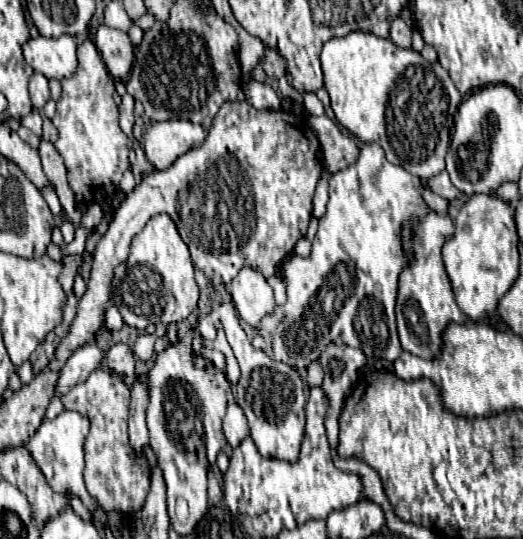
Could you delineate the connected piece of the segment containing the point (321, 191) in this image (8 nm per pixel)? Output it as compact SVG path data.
M324 165L324 171L320 175L320 181L318 181L318 187L316 187L316 195L314 195L314 217L322 217L326 213L328 177L330 177L330 173L326 173L326 165Z

